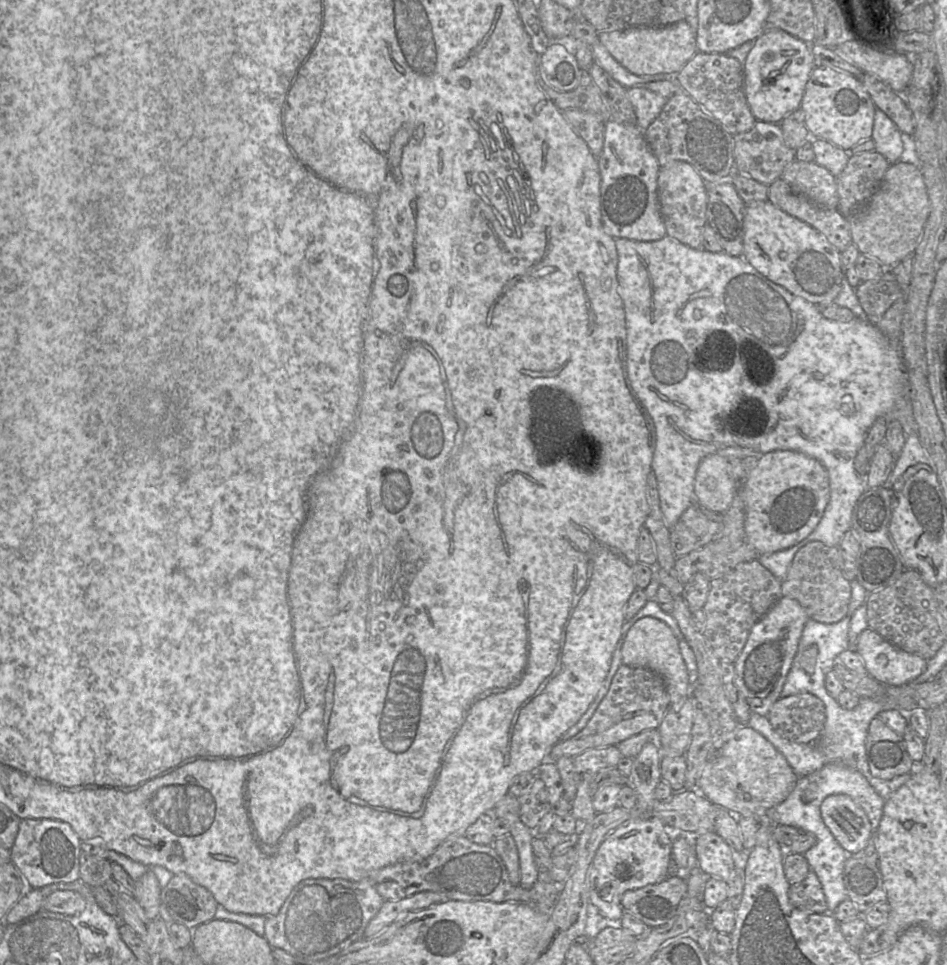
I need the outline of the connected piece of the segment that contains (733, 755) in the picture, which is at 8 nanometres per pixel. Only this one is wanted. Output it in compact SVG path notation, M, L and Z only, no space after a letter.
M738 725L719 751L716 760L706 764L695 788L717 807L732 814L769 810L783 802L794 789L798 776L785 757L759 732Z

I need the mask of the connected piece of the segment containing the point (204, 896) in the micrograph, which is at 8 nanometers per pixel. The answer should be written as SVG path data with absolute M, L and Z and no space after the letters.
M176 873L162 888L160 917L194 929L215 918L219 904L212 893L184 873Z

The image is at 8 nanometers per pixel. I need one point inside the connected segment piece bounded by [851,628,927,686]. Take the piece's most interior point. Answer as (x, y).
(888, 664)

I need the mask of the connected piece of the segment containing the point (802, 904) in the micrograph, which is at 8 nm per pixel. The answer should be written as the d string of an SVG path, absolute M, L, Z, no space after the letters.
M813 871L798 883L790 885L789 899L794 907L805 913L827 914L827 901L822 885Z

